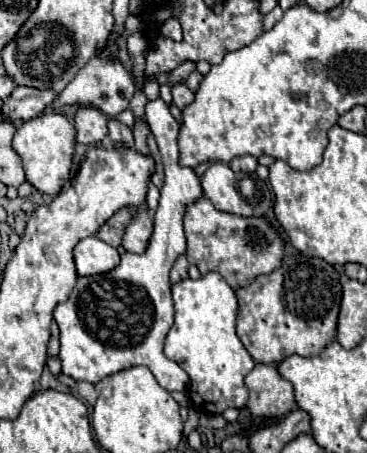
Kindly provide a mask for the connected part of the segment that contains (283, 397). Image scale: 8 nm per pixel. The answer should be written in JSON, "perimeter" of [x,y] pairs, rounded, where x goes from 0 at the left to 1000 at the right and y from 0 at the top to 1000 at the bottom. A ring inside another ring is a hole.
{"perimeter":[[[700,801],[695,815],[668,832],[668,854],[678,859],[668,903],[695,921],[766,925],[809,898],[798,850],[760,832],[749,806]]]}

